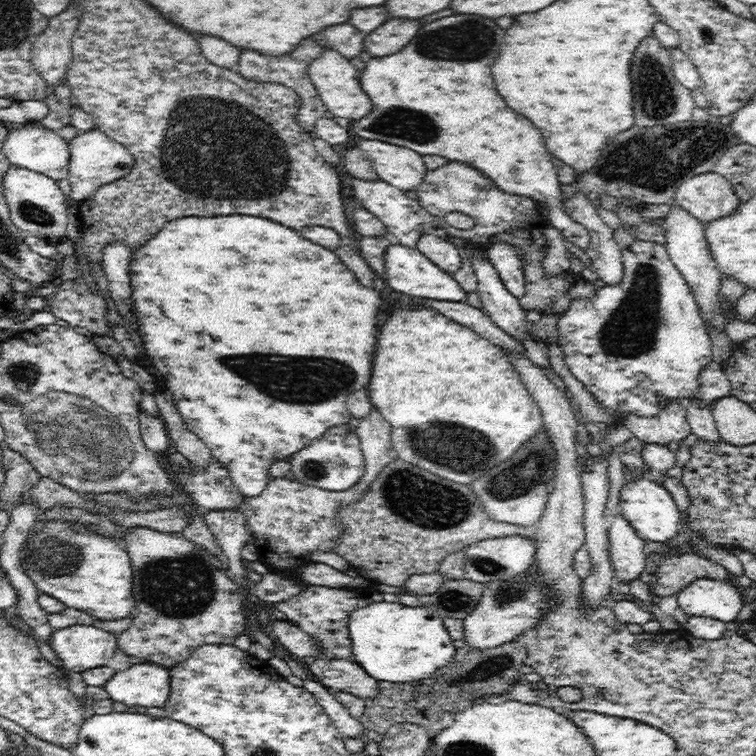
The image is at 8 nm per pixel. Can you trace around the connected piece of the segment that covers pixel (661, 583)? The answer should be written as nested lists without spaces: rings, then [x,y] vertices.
[[[695,551],[682,554],[667,554],[656,571],[657,580],[651,585],[651,593],[658,596],[677,595],[690,582],[698,578],[711,578],[722,582],[735,579],[729,571]]]

